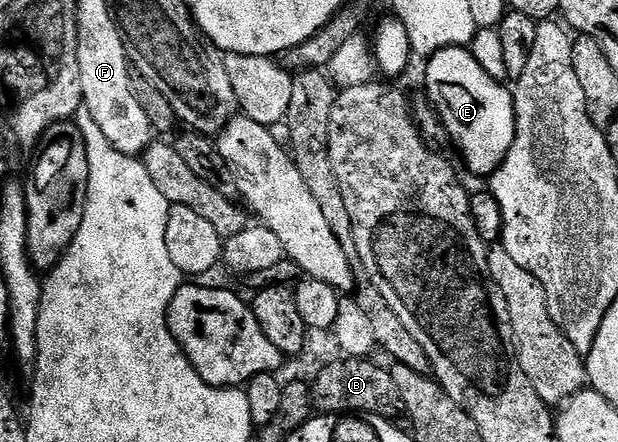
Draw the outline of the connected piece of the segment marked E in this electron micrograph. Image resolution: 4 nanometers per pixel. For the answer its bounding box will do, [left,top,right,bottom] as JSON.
[426,47,515,178]

